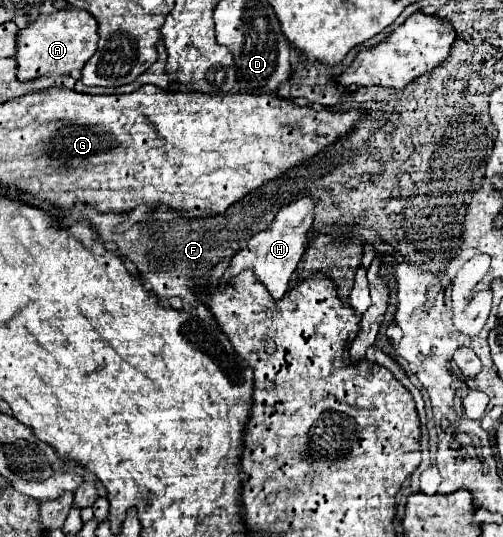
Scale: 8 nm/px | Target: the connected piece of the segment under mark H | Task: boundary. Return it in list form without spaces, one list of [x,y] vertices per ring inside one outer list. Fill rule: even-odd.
[[[302,197],[302,199],[294,201],[294,203],[284,205],[276,213],[276,217],[268,225],[268,229],[256,233],[248,241],[248,245],[232,259],[224,279],[232,279],[242,269],[254,269],[256,277],[266,285],[270,295],[274,299],[282,299],[282,295],[290,287],[290,277],[296,271],[296,265],[298,265],[298,261],[300,261],[300,257],[302,257],[302,253],[306,249],[308,233],[310,233],[310,227],[314,223],[314,207],[316,207],[316,201],[312,197]]]

